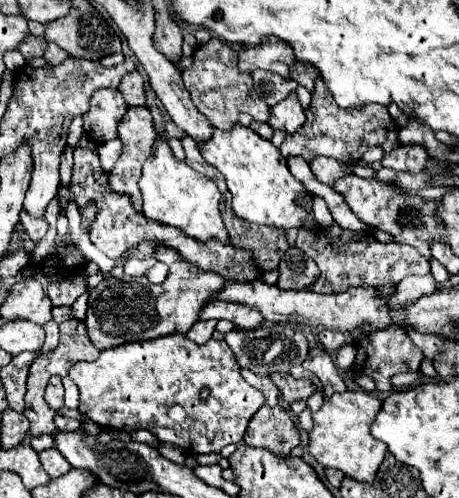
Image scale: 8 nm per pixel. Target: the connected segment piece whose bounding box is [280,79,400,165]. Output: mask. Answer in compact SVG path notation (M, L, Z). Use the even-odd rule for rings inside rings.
M318 79L312 91L312 105L306 109L306 123L300 127L300 131L286 135L280 151L284 157L298 155L308 163L324 155L324 157L340 159L342 163L352 165L352 163L358 163L358 159L362 159L362 155L374 145L384 147L384 151L392 151L394 147L400 145L398 127L392 121L388 109L380 105L372 105L364 109L358 109L358 107L340 109L332 99L332 95L328 93L326 83Z

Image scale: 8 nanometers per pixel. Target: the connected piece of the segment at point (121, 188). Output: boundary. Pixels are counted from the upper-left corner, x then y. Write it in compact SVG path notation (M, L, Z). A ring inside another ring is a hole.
M130 107L128 113L122 117L122 121L118 123L118 137L122 141L122 155L116 161L112 173L108 173L108 185L114 193L120 195L128 195L132 199L132 207L134 211L142 213L142 195L138 189L138 179L140 179L140 171L142 171L142 163L150 157L152 147L156 143L156 139L160 137L160 133L154 127L154 119L150 115L150 111L146 107Z

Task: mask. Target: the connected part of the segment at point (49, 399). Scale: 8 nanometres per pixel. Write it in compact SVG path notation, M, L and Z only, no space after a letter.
M52 377L48 381L48 387L46 387L46 403L54 411L60 411L64 407L64 387L62 387L60 377Z

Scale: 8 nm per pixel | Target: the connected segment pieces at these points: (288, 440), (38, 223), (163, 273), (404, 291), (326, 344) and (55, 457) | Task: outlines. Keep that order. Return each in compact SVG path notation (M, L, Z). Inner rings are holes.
M260 407L260 411L250 419L244 433L244 443L250 447L262 447L278 457L288 457L290 449L300 443L298 429L284 411L284 407Z
M20 211L20 221L22 221L26 233L30 235L30 239L34 243L38 243L48 231L48 221L46 219L32 219L32 217L26 215L26 211Z
M156 263L152 269L148 269L146 277L148 277L150 283L162 283L162 281L168 277L168 265Z
M432 275L426 277L406 277L396 285L396 295L392 295L390 307L392 307L392 317L394 323L402 323L404 313L402 313L402 303L416 301L422 295L430 295L436 291L436 281Z
M322 331L322 333L318 335L318 339L320 339L322 347L324 347L328 353L338 351L338 349L346 343L344 333L340 333L340 331Z
M46 449L40 453L40 461L42 461L42 467L46 469L46 473L50 477L62 477L68 469L70 469L70 463L60 455L58 449Z

